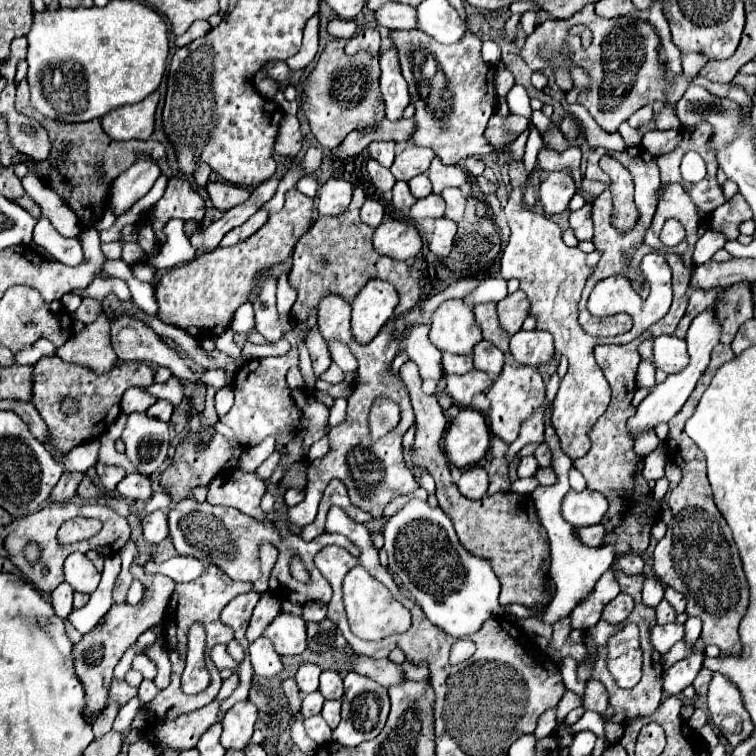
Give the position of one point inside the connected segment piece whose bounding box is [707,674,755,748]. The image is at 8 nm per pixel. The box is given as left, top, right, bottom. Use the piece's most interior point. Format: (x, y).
(726, 708)

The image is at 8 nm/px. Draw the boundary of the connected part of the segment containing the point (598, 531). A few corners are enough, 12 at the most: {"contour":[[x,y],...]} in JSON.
{"contour":[[603,526],[577,528],[577,538],[585,546],[603,544]]}

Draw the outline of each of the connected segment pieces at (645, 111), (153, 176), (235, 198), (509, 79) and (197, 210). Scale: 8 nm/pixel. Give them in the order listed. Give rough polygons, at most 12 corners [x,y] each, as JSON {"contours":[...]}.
{"contours":[[[647,104],[627,122],[633,128],[647,126],[653,120],[653,108]],[[139,158],[111,186],[115,216],[145,196],[161,170]],[[207,182],[211,202],[229,210],[249,198],[249,190]],[[497,68],[495,86],[499,98],[513,88],[513,74]],[[173,176],[143,222],[157,244],[171,218],[201,222],[205,202],[185,176]]]}

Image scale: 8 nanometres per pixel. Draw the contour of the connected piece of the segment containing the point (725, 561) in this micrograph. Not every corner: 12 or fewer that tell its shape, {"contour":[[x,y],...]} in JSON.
{"contour":[[719,343],[693,394],[669,420],[683,480],[653,568],[703,622],[701,638],[739,654],[749,602],[731,530],[685,434],[717,368]]}

